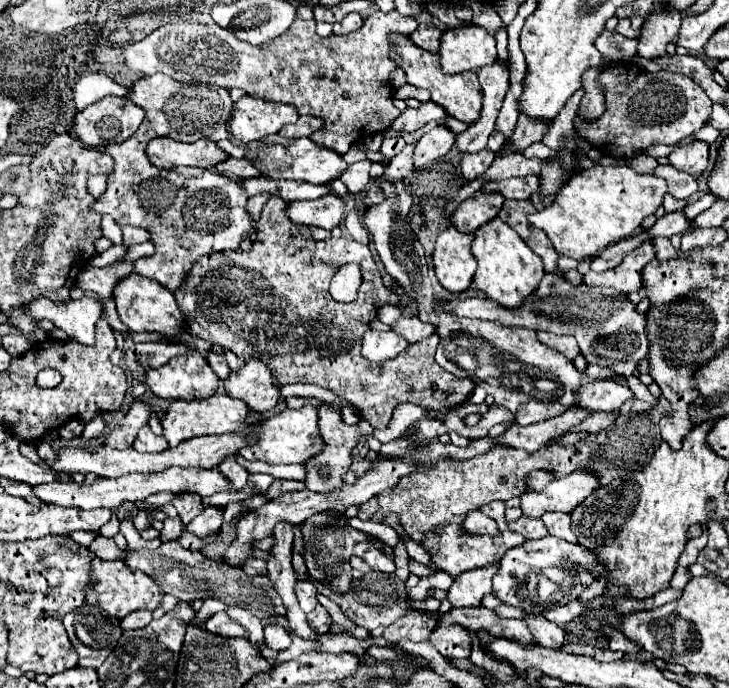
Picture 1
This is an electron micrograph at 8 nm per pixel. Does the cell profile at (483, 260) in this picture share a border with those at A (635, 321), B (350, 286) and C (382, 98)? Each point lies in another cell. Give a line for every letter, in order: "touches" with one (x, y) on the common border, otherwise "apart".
A: touches (523, 302)
B: apart
C: apart

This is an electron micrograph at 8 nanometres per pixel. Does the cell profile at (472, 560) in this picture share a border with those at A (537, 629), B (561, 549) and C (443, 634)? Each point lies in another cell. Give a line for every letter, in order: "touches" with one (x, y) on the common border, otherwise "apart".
A: apart
B: touches (510, 549)
C: apart

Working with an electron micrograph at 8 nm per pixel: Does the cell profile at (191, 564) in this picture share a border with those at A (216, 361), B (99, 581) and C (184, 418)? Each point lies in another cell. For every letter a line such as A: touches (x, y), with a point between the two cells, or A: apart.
A: apart
B: touches (145, 573)
C: apart

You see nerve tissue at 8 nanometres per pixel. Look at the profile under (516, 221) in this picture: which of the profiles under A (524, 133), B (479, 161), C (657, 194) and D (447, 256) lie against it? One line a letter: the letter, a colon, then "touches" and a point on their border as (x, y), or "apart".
A: apart
B: apart
C: touches (529, 220)
D: apart

